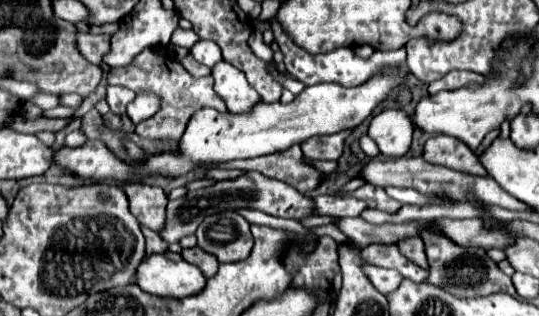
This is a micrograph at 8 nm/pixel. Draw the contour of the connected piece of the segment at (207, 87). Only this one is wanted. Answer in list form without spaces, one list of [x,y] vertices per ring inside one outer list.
[[[164,47],[142,51],[130,65],[110,69],[106,79],[108,79],[110,85],[122,85],[122,87],[128,87],[136,93],[152,91],[154,95],[160,97],[162,107],[158,109],[158,113],[136,125],[136,133],[142,135],[142,137],[148,137],[148,139],[180,141],[182,131],[186,129],[186,123],[188,123],[188,119],[192,117],[194,111],[198,111],[202,107],[214,107],[218,111],[226,111],[226,103],[222,103],[218,99],[218,95],[214,95],[214,87],[212,87],[214,79],[210,75],[200,77],[200,79],[192,77]]]

